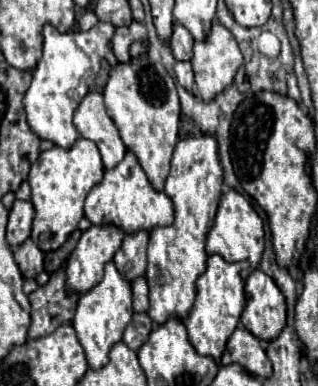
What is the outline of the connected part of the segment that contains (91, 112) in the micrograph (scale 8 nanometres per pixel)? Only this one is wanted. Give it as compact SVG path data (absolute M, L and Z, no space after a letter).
M90 92L82 100L82 104L74 114L74 126L82 138L92 140L98 146L106 170L116 168L122 162L126 148L118 138L118 128L108 116L100 92Z

